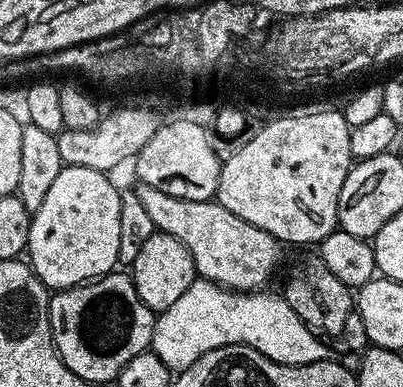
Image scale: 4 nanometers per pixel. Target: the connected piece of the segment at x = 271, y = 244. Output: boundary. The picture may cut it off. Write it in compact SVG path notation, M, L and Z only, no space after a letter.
M139 184L136 192L140 203L148 211L155 230L180 239L180 243L188 247L194 272L201 280L211 281L240 293L262 291L269 286L266 284L273 279L274 272L282 261L283 246L272 235L268 235L268 231L252 227L248 219L232 215L228 207L219 205L214 199L176 199L176 195L164 195L164 191L156 191L156 187L144 184Z

